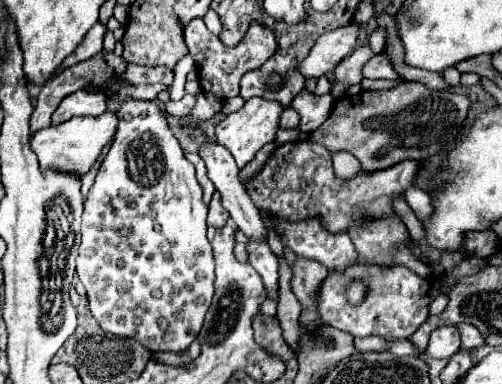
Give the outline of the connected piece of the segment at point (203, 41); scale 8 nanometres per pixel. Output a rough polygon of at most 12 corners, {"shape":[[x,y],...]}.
{"shape":[[202,19],[184,29],[200,87],[238,95],[244,73],[278,49],[270,27],[252,23],[226,47]]}

